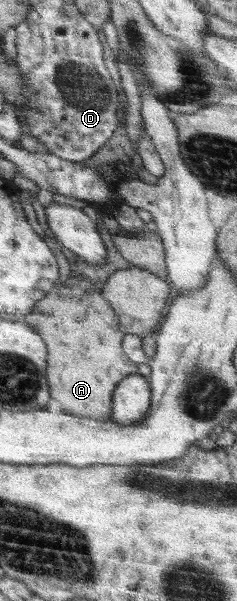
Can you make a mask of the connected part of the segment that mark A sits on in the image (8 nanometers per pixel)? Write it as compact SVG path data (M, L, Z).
M73 271L65 283L57 284L39 304L23 321L42 328L40 334L48 338L53 398L69 413L99 421L111 420L116 384L124 376L137 372L137 365L122 352L124 332L118 330L116 314L103 292L93 280Z

